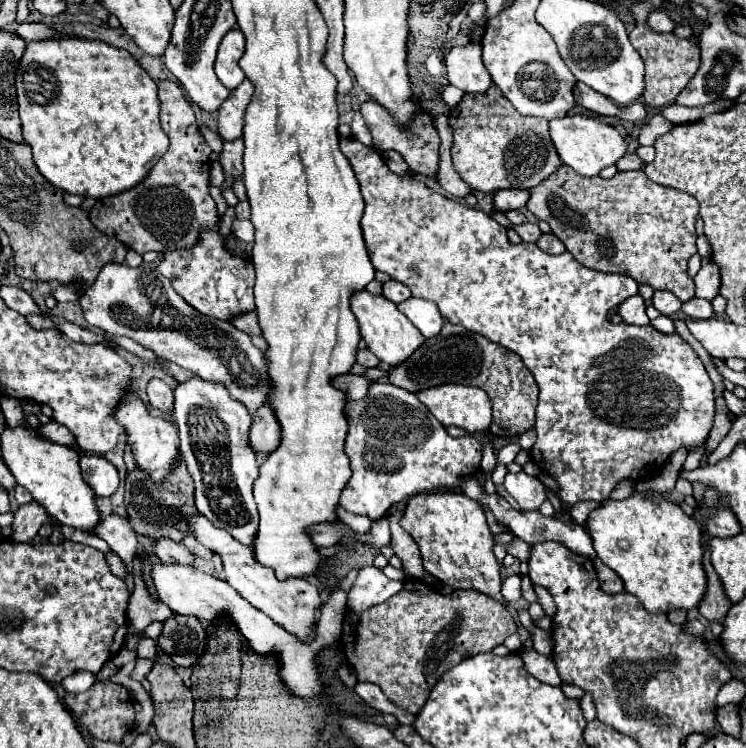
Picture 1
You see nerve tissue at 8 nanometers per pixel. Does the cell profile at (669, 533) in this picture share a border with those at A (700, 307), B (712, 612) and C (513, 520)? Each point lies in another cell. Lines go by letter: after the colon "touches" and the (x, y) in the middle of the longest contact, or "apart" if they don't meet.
A: apart
B: touches (706, 577)
C: touches (591, 539)

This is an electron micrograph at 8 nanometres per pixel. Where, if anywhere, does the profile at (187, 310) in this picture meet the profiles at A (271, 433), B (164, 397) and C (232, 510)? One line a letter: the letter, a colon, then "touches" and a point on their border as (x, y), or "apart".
A: touches (258, 408)
B: apart
C: touches (228, 391)

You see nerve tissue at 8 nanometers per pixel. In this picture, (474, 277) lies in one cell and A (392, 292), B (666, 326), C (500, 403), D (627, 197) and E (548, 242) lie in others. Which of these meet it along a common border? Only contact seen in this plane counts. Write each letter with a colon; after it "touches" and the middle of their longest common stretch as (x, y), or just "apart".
A: touches (403, 284)
B: touches (660, 330)
C: touches (509, 350)
D: touches (601, 270)
E: touches (548, 252)

